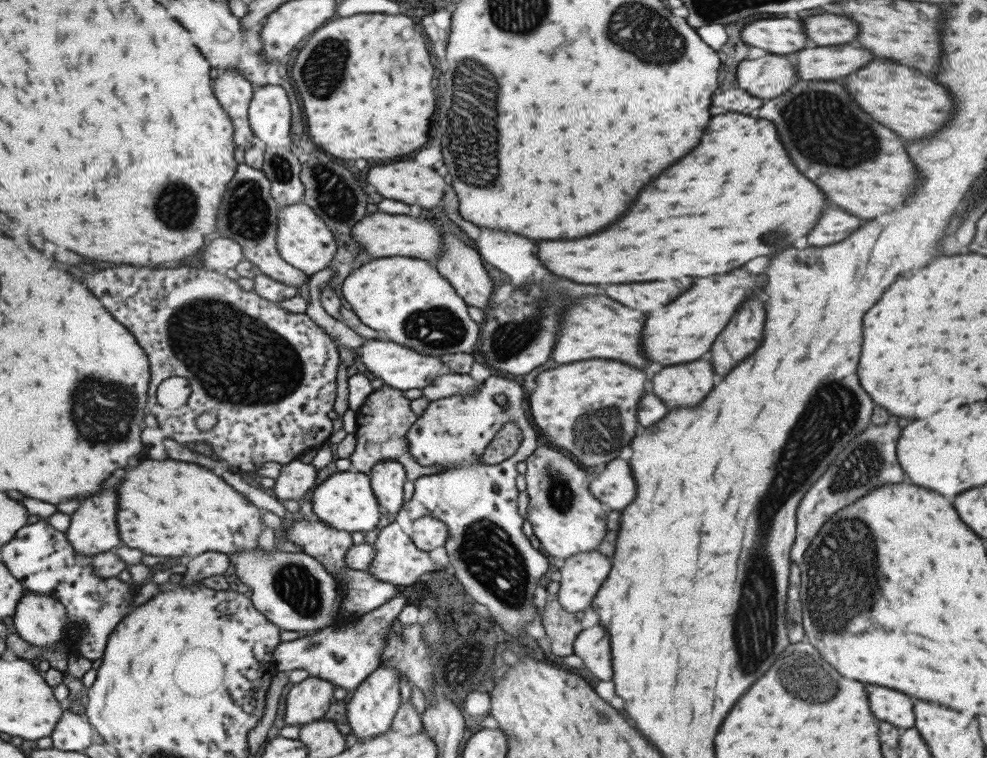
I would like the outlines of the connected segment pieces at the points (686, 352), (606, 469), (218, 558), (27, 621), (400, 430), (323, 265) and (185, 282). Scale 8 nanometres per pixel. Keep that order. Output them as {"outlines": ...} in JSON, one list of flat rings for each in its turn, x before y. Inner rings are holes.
{"outlines":[[[743,270,697,280,685,294,675,298,665,308,645,314,645,324,641,330,643,356,649,362,657,362,663,366,697,360,703,352,709,350,715,336,723,330,731,314,751,290,759,290,757,276,749,276]],[[614,458,604,463,603,470,589,481,588,489,609,510,623,510,635,496,635,482,631,478,627,461]],[[203,552,199,556,195,556,189,564,187,564,187,572,183,574,183,580,179,582,179,588,191,586,207,576,215,576,215,574,223,574,227,568,227,556,219,554,219,552]],[[30,591,20,600,16,614,12,617,16,632,21,638,37,647,54,648,61,642,63,628,70,622,68,608,57,598]],[[383,384,379,389,373,390,362,406,354,413,356,429,354,431,357,443,353,452,348,456,351,466,357,472,369,472,369,469,381,460,393,460,403,465,407,479,414,481,420,476,430,473,430,469,417,464,408,453,405,434,409,432,411,424,417,416,411,411,411,400,405,392,390,388]],[[303,202,278,207,275,238,277,254,287,264,309,276,318,270,326,269,335,254,336,240,333,240,328,226,325,226,320,216]],[[123,266,123,268,106,268,87,274,82,281,94,296,101,300,101,304,111,312,111,316,115,316,121,321,135,336,140,345,147,353,148,366,151,370,151,379,149,380,148,390,148,406,149,413,155,416,158,428,160,428,165,437,174,440,174,443,203,442,212,448,214,456,226,462,228,466,239,472,247,472,256,470,264,462,278,462,279,464,287,464,303,453,304,450,310,448,319,448,327,443,327,439,331,433,331,419,327,413,333,410,333,404,336,398,336,373,340,366,339,355,337,355,336,344,330,336,324,333,324,330,315,324,305,313,291,313,279,307,275,301,268,301,257,294,253,290,242,290,236,281,230,280,222,272,211,271,204,267,159,267,157,270,153,268,137,268,137,266],[179,376,185,378,189,382,190,394,187,400,187,408,179,408,171,410,171,413,161,411,161,406,156,402,157,386,167,378],[201,412,213,412,217,418,217,424,207,432,199,432,195,428,193,419,199,416]]]}

